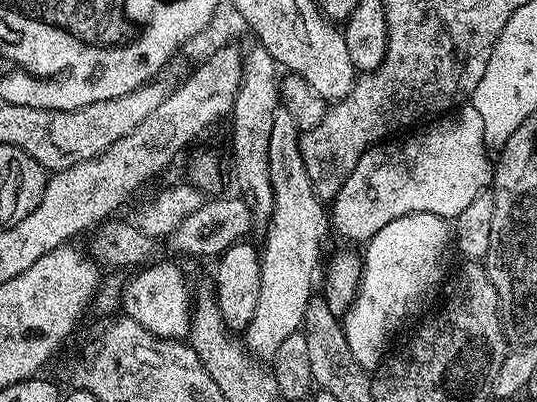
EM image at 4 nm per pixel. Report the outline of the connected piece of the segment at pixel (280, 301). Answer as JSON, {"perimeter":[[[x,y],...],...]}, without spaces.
{"perimeter":[[[279,107],[272,122],[272,136],[268,138],[268,166],[270,167],[270,181],[274,205],[268,217],[270,225],[266,228],[266,249],[260,252],[260,302],[256,302],[256,314],[252,314],[252,322],[244,329],[244,343],[259,361],[273,361],[278,347],[284,343],[288,334],[299,331],[302,326],[302,316],[306,312],[312,291],[310,283],[314,280],[314,267],[318,264],[318,251],[322,248],[322,227],[327,227],[328,212],[324,209],[324,202],[316,194],[312,182],[308,178],[308,170],[304,170],[304,158],[300,154],[298,138],[299,125],[295,124],[292,114],[288,114],[286,107]]]}

